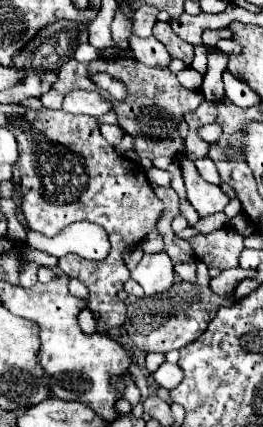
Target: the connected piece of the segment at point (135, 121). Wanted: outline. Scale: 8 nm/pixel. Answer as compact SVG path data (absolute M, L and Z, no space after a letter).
M99 57L91 63L79 63L71 59L61 67L53 89L61 93L83 89L83 83L91 83L93 73L117 75L125 83L127 95L123 101L115 101L117 105L115 109L117 109L117 119L121 129L135 139L135 151L139 157L147 157L147 159L175 157L183 149L183 141L177 133L177 123L183 119L185 113L195 111L205 101L203 93L181 87L175 73L171 73L169 69L143 67L143 63L129 57L113 57L113 59Z

